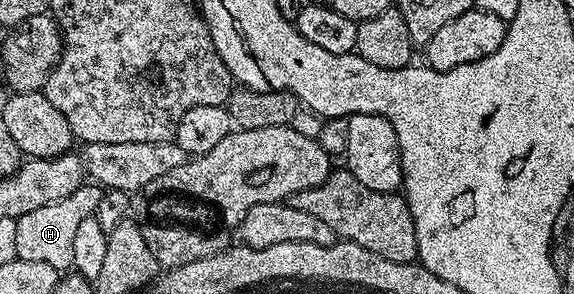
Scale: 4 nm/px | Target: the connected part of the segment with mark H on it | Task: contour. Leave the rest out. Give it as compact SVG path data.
M85 181L78 189L74 189L74 193L70 193L70 197L42 205L42 209L33 209L31 213L26 213L26 217L16 220L16 258L22 261L42 261L42 265L50 265L57 273L67 272L72 267L76 231L82 221L86 221L86 217L96 214L104 190L95 182Z

